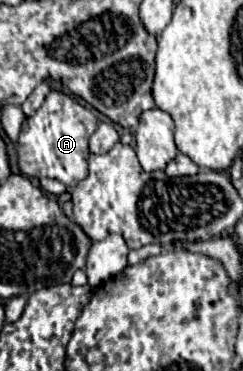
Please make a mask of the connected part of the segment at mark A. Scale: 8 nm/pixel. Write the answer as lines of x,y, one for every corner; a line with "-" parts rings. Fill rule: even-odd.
52,91
46,101
36,111
34,117
26,119
16,149
20,171
28,177
50,177
62,181
68,189
76,187
84,177
88,177
88,139
96,131
98,119
90,109
74,101
70,95

